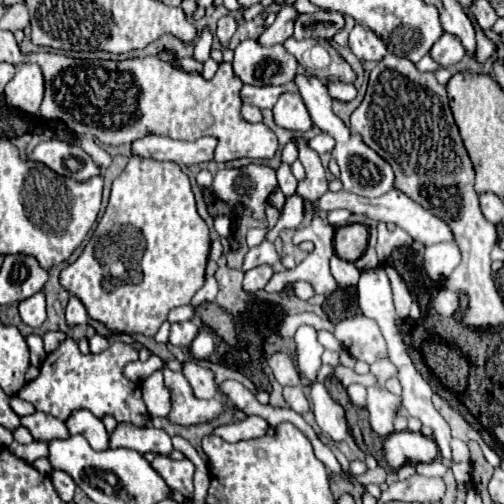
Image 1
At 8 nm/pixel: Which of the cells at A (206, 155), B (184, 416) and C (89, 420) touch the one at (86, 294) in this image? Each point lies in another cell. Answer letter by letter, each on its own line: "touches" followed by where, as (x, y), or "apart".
A: touches (159, 159)
B: apart
C: apart

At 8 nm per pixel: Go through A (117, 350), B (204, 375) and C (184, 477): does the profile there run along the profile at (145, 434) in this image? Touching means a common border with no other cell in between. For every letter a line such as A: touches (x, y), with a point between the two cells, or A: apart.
A: touches (134, 424)
B: apart
C: touches (164, 455)

